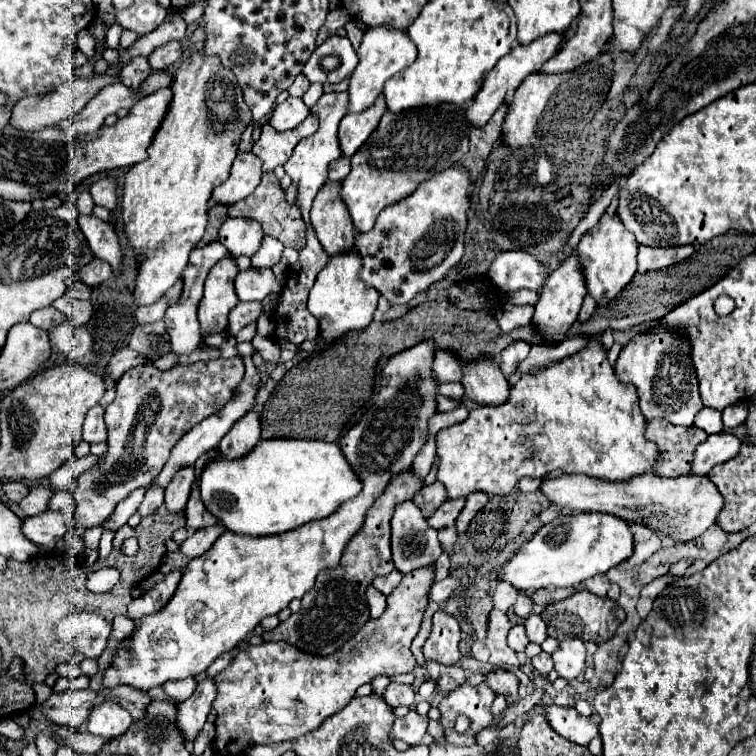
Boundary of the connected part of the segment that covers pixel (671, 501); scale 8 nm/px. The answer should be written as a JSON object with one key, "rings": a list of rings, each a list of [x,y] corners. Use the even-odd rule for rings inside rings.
{"rings":[[[650,472],[636,476],[626,484],[618,484],[588,478],[582,474],[566,474],[562,478],[542,478],[540,492],[560,508],[570,508],[574,512],[604,512],[622,520],[644,522],[648,528],[664,532],[680,542],[698,538],[716,522],[720,508],[724,508],[724,496],[720,496],[720,490],[716,488],[716,484],[712,484],[712,480],[708,480],[708,476],[664,478]],[[626,508],[632,512],[624,512]]]}

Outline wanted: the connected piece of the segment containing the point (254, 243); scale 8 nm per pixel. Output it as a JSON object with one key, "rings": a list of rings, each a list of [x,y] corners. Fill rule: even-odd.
{"rings":[[[228,218],[220,226],[220,242],[228,248],[230,256],[252,256],[264,238],[264,230],[256,220]]]}

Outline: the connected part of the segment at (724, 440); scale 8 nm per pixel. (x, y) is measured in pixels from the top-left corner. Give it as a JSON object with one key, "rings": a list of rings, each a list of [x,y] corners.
{"rings":[[[718,432],[708,436],[708,440],[696,448],[692,474],[708,474],[716,464],[736,456],[736,452],[740,452],[740,446],[742,440],[736,438],[734,434]]]}

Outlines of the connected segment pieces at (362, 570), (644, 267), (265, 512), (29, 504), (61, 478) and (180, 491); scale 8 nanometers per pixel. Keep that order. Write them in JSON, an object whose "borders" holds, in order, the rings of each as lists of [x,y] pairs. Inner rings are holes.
{"borders":[[[[404,472],[400,476],[394,476],[384,490],[384,494],[372,504],[372,508],[366,514],[366,522],[362,530],[348,542],[342,560],[336,570],[322,572],[316,578],[316,584],[310,592],[302,598],[302,608],[296,614],[290,614],[288,620],[280,622],[274,630],[264,632],[262,638],[266,642],[284,640],[294,646],[298,646],[304,652],[328,656],[334,654],[338,648],[342,648],[368,620],[368,602],[364,596],[366,586],[376,578],[390,574],[394,570],[392,564],[392,548],[390,548],[390,520],[396,504],[404,500],[412,500],[416,492],[420,492],[422,480],[418,480],[412,472]]],[[[640,246],[638,248],[638,272],[650,272],[650,270],[660,270],[672,264],[678,264],[680,260],[686,260],[688,256],[692,256],[694,248],[688,246],[680,246],[680,248],[648,248],[648,246]]],[[[260,440],[248,456],[242,456],[240,460],[224,460],[224,456],[216,456],[216,460],[210,460],[200,474],[200,494],[206,510],[228,530],[242,536],[282,534],[306,522],[326,518],[360,490],[362,484],[350,470],[340,446],[320,440]]],[[[38,486],[38,488],[32,488],[30,494],[20,502],[20,508],[26,516],[38,516],[40,512],[44,512],[48,508],[50,498],[52,498],[52,490]]],[[[86,456],[86,458],[74,458],[74,460],[70,460],[70,462],[66,462],[66,464],[62,464],[48,480],[50,480],[50,484],[52,484],[52,488],[54,490],[66,490],[66,486],[80,474],[80,472],[84,472],[84,470],[88,470],[90,466],[92,466],[92,462],[96,462],[98,460],[98,456]]],[[[188,466],[184,470],[180,470],[172,482],[166,486],[164,494],[166,494],[166,500],[164,500],[164,506],[168,508],[168,512],[172,514],[182,514],[186,510],[186,504],[188,504],[188,496],[190,496],[190,490],[192,490],[192,484],[196,480],[195,467]]]]}

